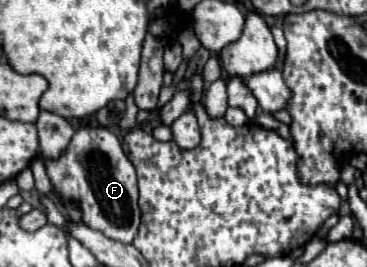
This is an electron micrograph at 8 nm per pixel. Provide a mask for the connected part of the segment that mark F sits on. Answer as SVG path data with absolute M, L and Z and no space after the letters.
M105 127L79 129L59 161L45 161L53 191L65 199L77 199L83 209L83 223L121 243L133 241L141 223L137 205L135 167L123 153L119 139Z

